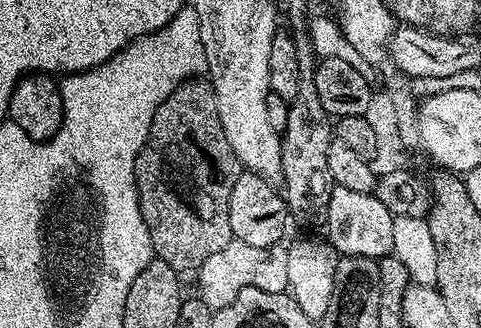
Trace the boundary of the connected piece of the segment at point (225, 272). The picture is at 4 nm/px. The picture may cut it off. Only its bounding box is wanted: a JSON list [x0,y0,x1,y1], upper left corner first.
[196,239,289,310]

